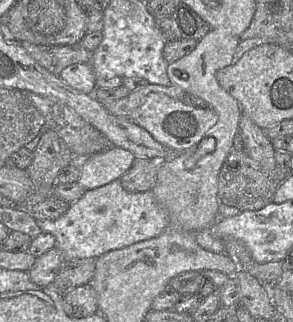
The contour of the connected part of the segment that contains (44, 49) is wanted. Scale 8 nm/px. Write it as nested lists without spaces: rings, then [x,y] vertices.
[[[28,41],[19,43],[37,63],[57,76],[71,64],[91,64],[92,61],[93,51],[85,49],[80,43],[72,45],[41,45]]]

